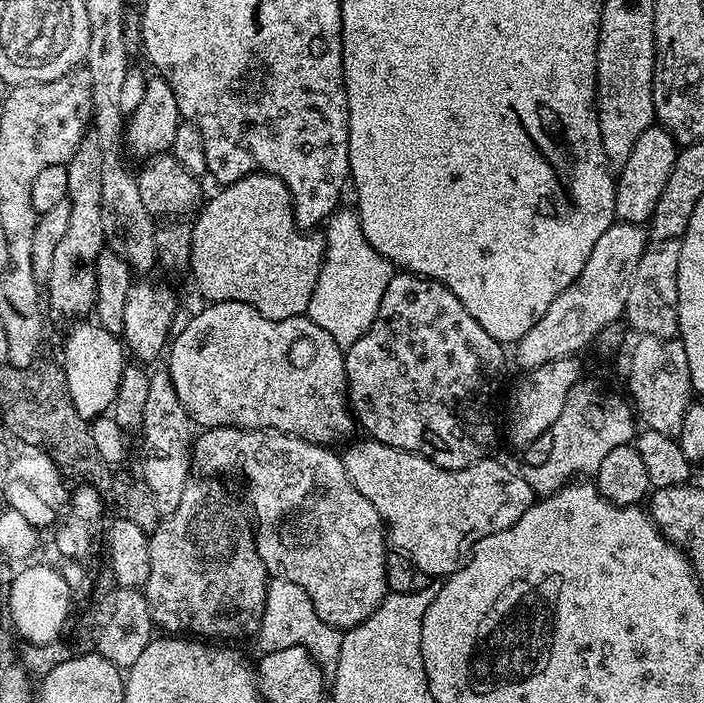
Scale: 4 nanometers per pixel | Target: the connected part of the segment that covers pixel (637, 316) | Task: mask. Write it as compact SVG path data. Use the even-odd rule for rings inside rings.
M662 240L644 249L642 258L634 274L634 286L630 286L630 298L626 298L626 310L623 319L640 336L657 336L671 340L677 335L676 311L678 310L678 258L680 257L680 240Z

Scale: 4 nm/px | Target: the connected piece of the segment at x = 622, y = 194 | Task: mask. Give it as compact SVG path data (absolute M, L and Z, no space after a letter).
M653 126L642 130L638 142L634 142L634 150L630 150L630 158L626 158L615 177L617 221L641 226L651 221L654 206L658 206L658 198L662 198L666 178L670 178L670 170L674 170L677 151L676 139L666 129Z

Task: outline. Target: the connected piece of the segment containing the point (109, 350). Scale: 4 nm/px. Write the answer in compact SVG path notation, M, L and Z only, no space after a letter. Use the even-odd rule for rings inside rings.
M88 320L75 324L78 325L66 338L60 365L66 374L71 400L79 416L93 420L107 413L116 400L118 382L121 381L122 370L126 363L126 350L119 337L110 334L99 324Z

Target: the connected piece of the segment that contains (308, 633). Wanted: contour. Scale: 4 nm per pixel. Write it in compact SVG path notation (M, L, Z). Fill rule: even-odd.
M273 577L268 585L266 602L262 610L256 635L261 653L274 653L287 647L302 645L318 662L325 675L333 675L340 660L344 632L319 618L309 595L296 583Z

